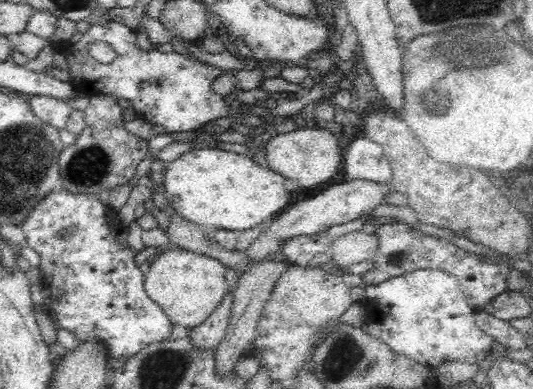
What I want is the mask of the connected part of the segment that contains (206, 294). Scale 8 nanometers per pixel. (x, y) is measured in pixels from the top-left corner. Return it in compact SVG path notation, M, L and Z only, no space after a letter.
M186 249L168 250L159 254L144 275L147 297L168 315L175 326L192 329L200 326L220 306L228 294L227 268L215 258Z

